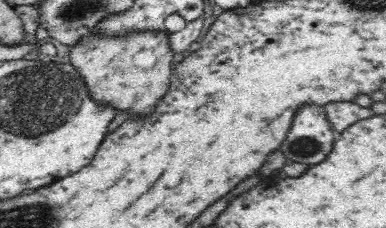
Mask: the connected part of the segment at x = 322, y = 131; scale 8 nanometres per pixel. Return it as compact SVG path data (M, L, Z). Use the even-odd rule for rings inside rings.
M306 103L296 111L288 137L280 149L292 161L316 165L330 153L336 138L337 133L328 123L324 111L316 103Z

